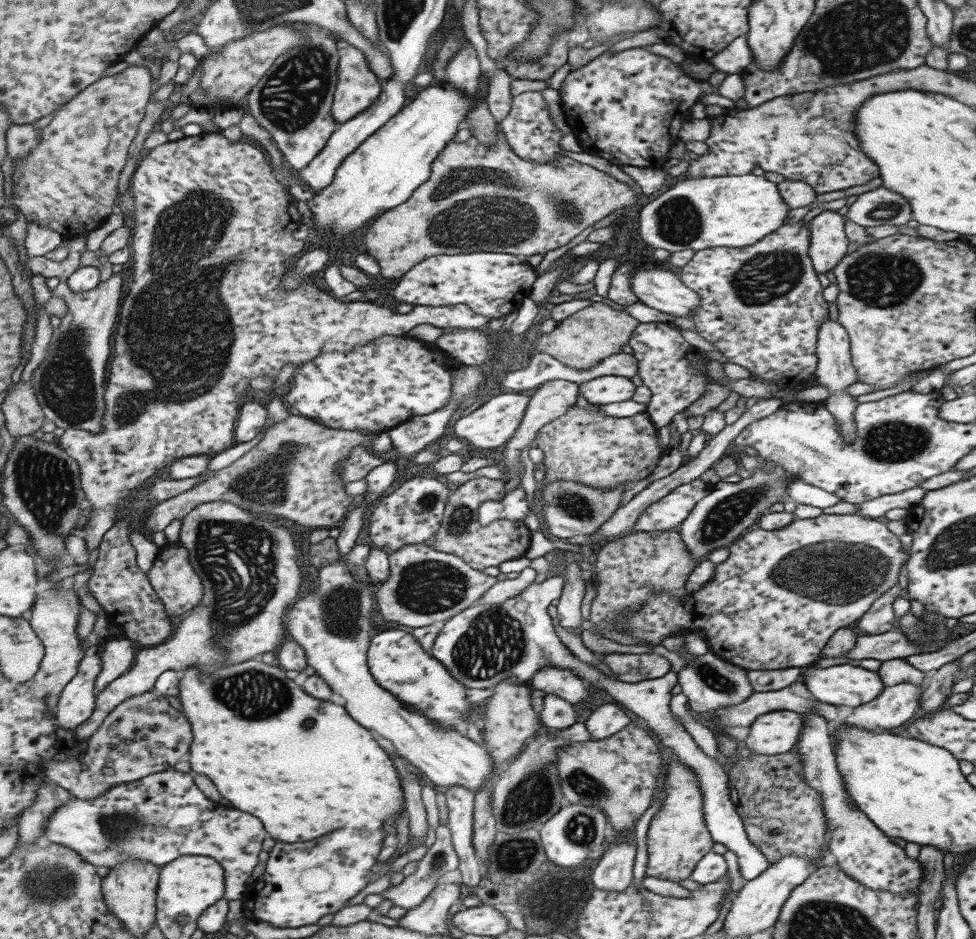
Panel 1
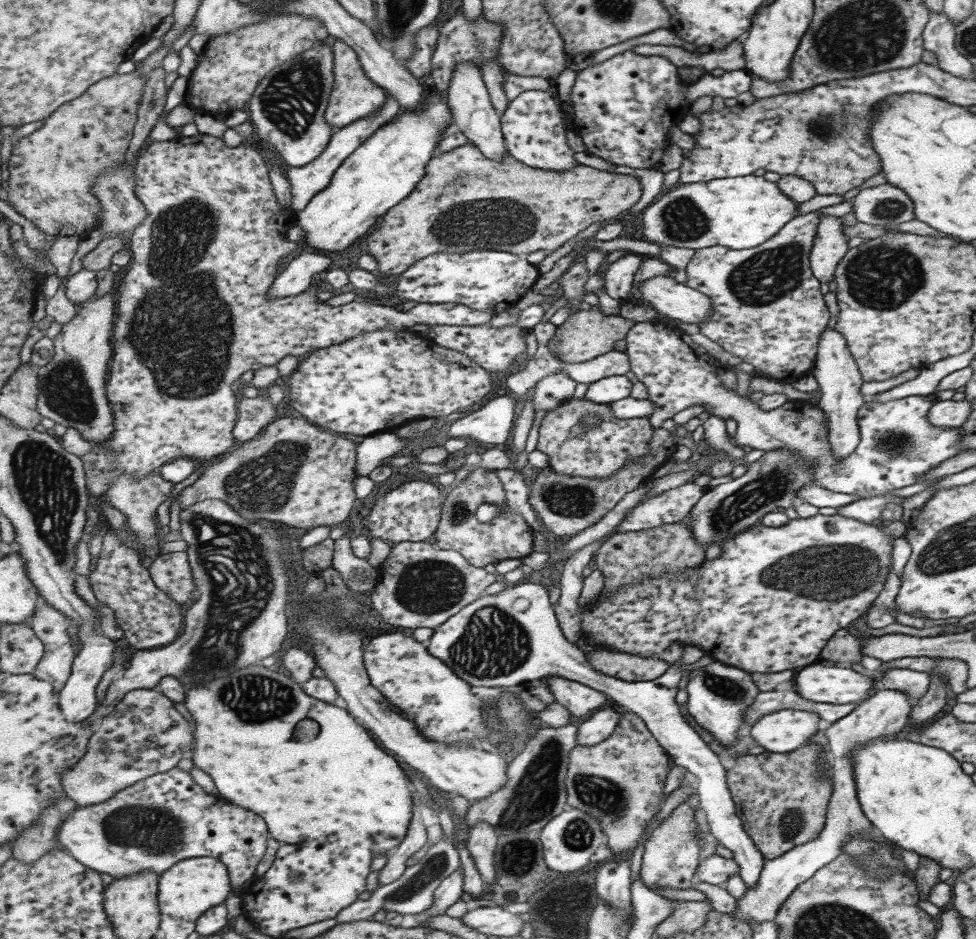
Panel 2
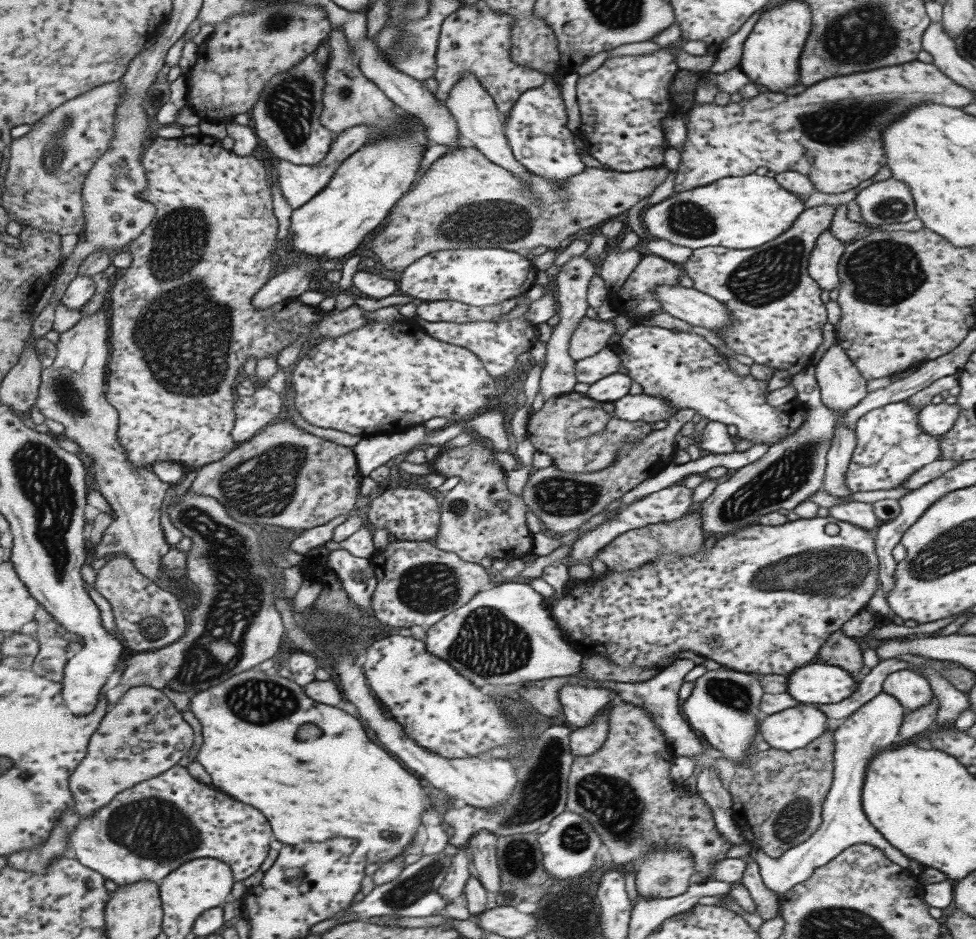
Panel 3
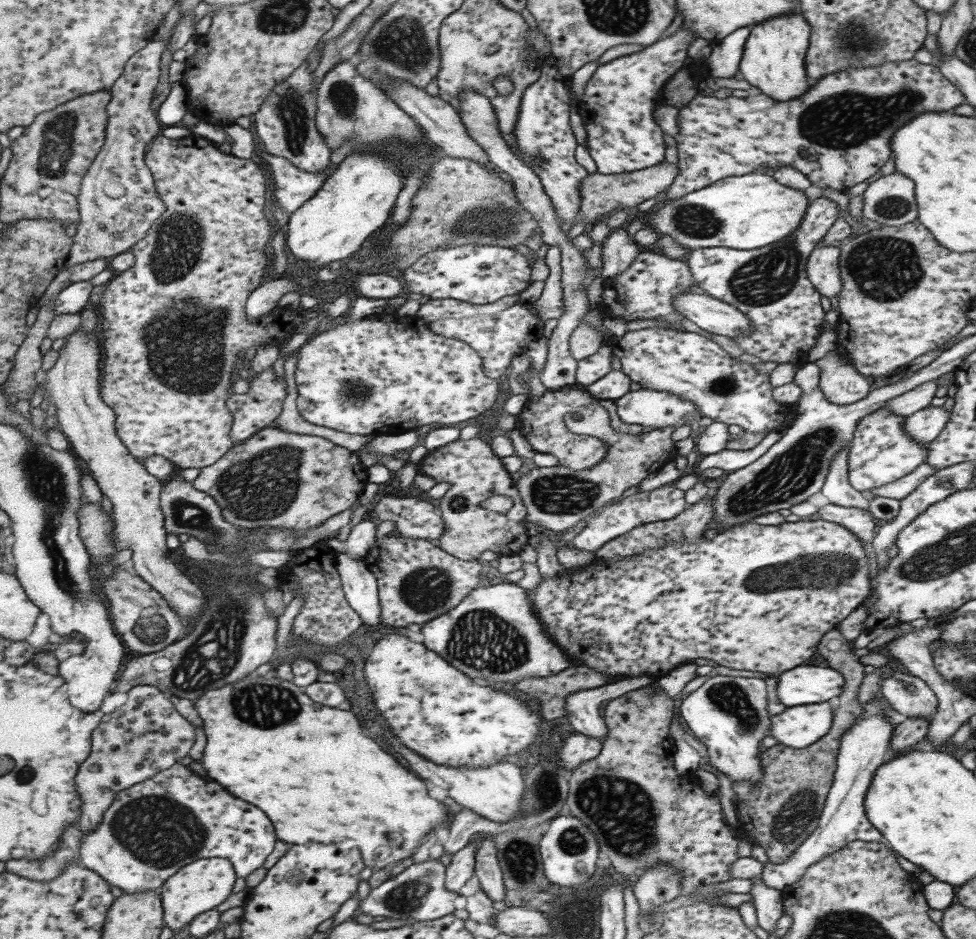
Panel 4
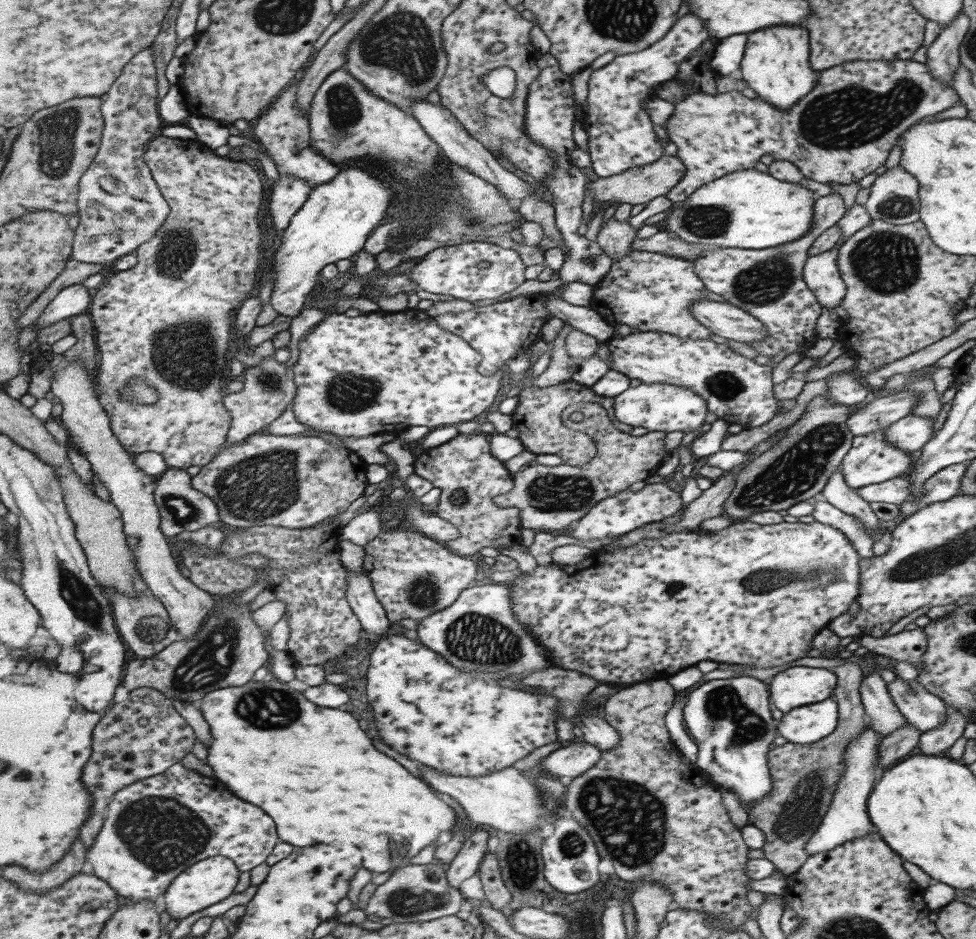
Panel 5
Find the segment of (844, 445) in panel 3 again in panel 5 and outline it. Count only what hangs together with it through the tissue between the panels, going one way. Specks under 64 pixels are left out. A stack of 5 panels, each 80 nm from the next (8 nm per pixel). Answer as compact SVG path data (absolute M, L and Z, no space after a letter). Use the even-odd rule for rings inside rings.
M840 467L826 480L820 494L828 504L831 504L843 514L855 517L870 536L871 530L877 530L879 520L871 511L868 503L861 500L856 489L849 488L847 483L843 481Z

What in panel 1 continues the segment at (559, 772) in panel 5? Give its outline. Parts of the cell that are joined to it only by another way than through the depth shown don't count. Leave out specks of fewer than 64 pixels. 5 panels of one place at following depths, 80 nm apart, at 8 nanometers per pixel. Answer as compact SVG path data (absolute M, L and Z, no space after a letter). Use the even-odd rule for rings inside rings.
M616 703L600 705L595 710L588 712L581 721L593 740L607 739L608 736L623 731L631 722L631 718Z

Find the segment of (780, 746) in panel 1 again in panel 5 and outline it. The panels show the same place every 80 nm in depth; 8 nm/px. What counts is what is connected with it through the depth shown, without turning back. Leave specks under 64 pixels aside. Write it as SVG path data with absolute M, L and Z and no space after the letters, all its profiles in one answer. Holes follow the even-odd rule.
M831 697L791 708L777 721L776 734L793 744L809 744L833 732L837 715L837 705Z

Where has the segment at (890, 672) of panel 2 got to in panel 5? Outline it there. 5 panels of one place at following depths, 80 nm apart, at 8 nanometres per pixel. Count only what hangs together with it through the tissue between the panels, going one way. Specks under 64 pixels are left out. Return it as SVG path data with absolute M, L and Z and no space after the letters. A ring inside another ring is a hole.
M896 676L892 682L886 684L886 691L891 697L890 701L897 707L906 722L912 724L921 733L940 725L946 717L944 702L923 688L916 679L904 681Z

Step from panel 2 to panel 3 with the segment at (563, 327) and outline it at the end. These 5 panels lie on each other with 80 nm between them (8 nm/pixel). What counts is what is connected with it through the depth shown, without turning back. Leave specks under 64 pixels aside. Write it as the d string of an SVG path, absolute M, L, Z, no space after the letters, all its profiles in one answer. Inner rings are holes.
M583 315L575 328L572 328L568 340L567 352L570 359L578 361L608 348L607 340L615 334L614 322Z

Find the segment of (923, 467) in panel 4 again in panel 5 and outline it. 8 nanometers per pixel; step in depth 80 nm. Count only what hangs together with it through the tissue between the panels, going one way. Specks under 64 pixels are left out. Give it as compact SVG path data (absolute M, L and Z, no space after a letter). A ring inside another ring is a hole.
M906 475L895 477L877 484L862 486L856 491L861 500L865 500L868 504L887 502L899 506L910 496L910 478Z

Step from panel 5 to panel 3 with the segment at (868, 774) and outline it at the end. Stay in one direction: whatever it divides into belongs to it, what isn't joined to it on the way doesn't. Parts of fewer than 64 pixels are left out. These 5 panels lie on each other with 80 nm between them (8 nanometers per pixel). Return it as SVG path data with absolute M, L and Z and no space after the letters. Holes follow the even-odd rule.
M879 692L862 704L843 720L843 723L832 730L832 783L823 801L817 830L797 846L793 846L779 858L766 856L759 849L750 849L749 856L757 864L758 874L767 891L782 898L783 894L795 885L805 881L815 868L821 867L845 848L855 844L867 844L883 852L883 855L894 864L904 869L909 866L909 859L899 850L887 844L887 840L877 832L877 829L866 819L861 808L861 787L866 766L870 758L879 750L893 747L899 738L898 732L905 715L899 701L886 692Z

